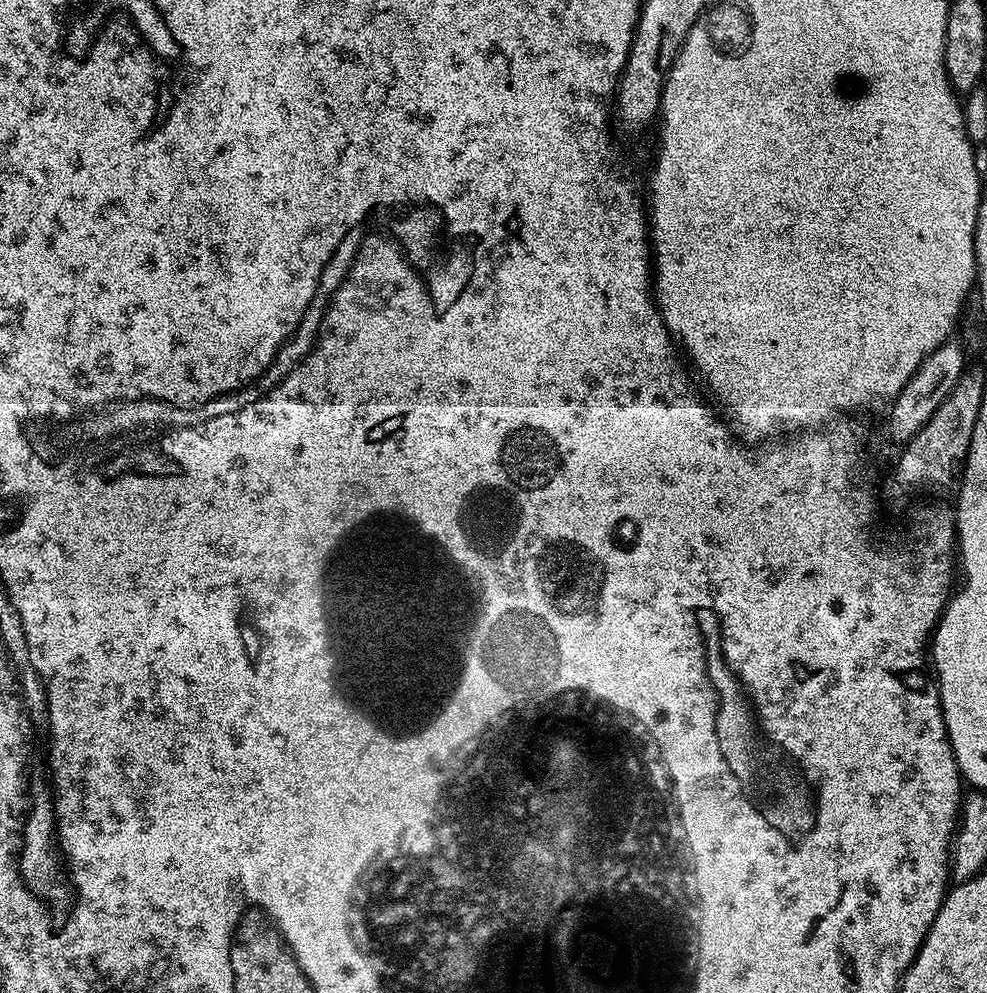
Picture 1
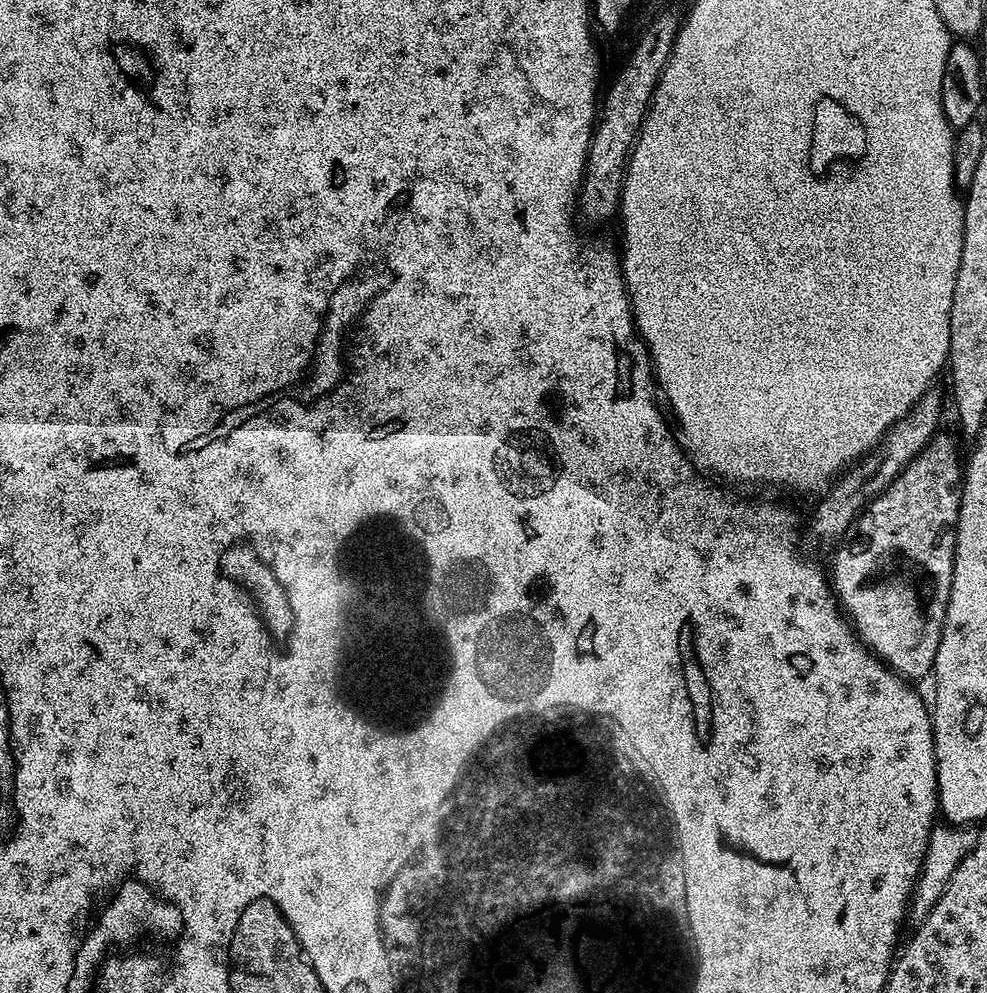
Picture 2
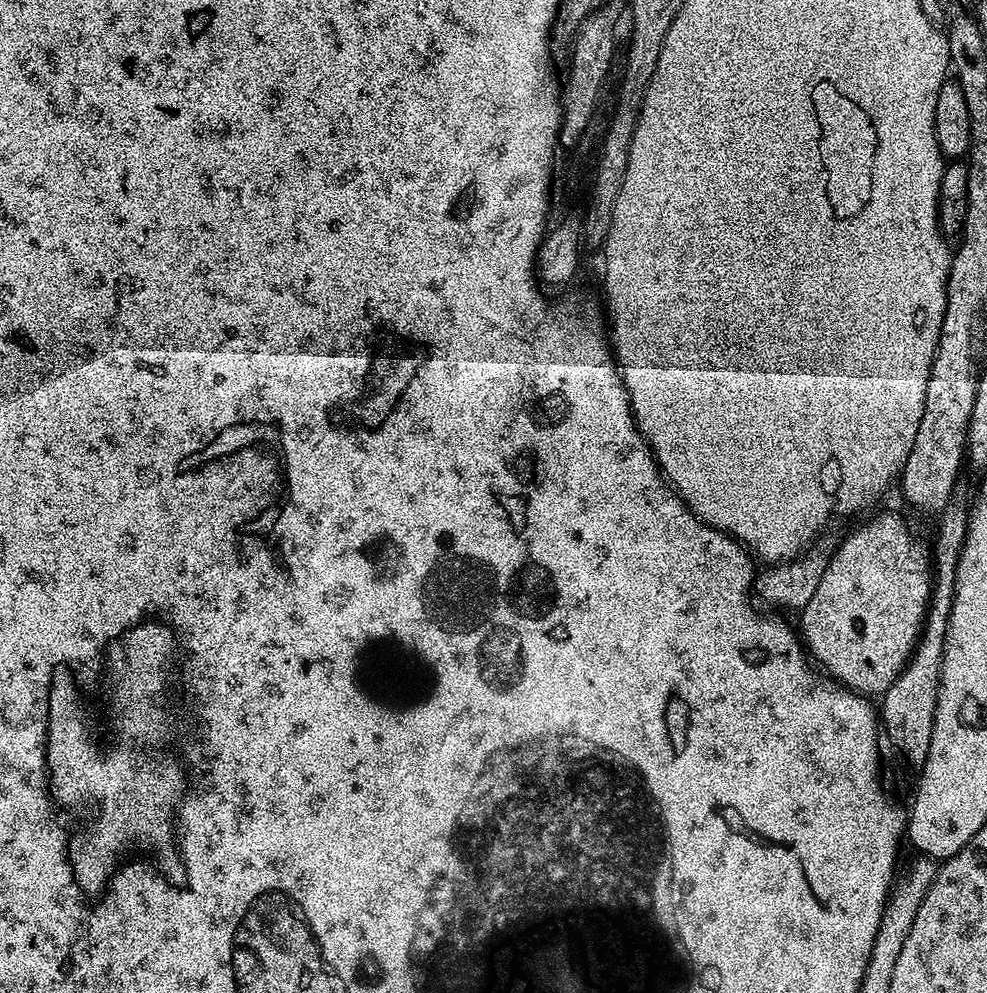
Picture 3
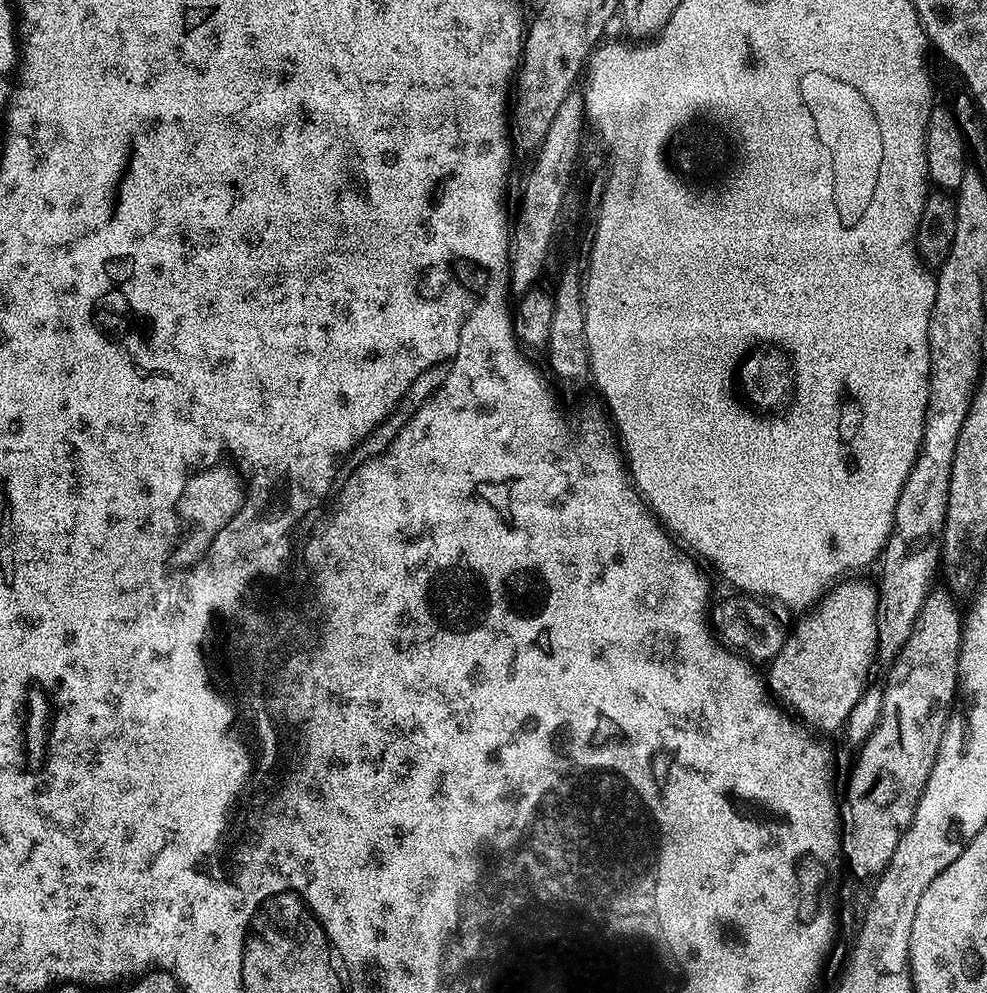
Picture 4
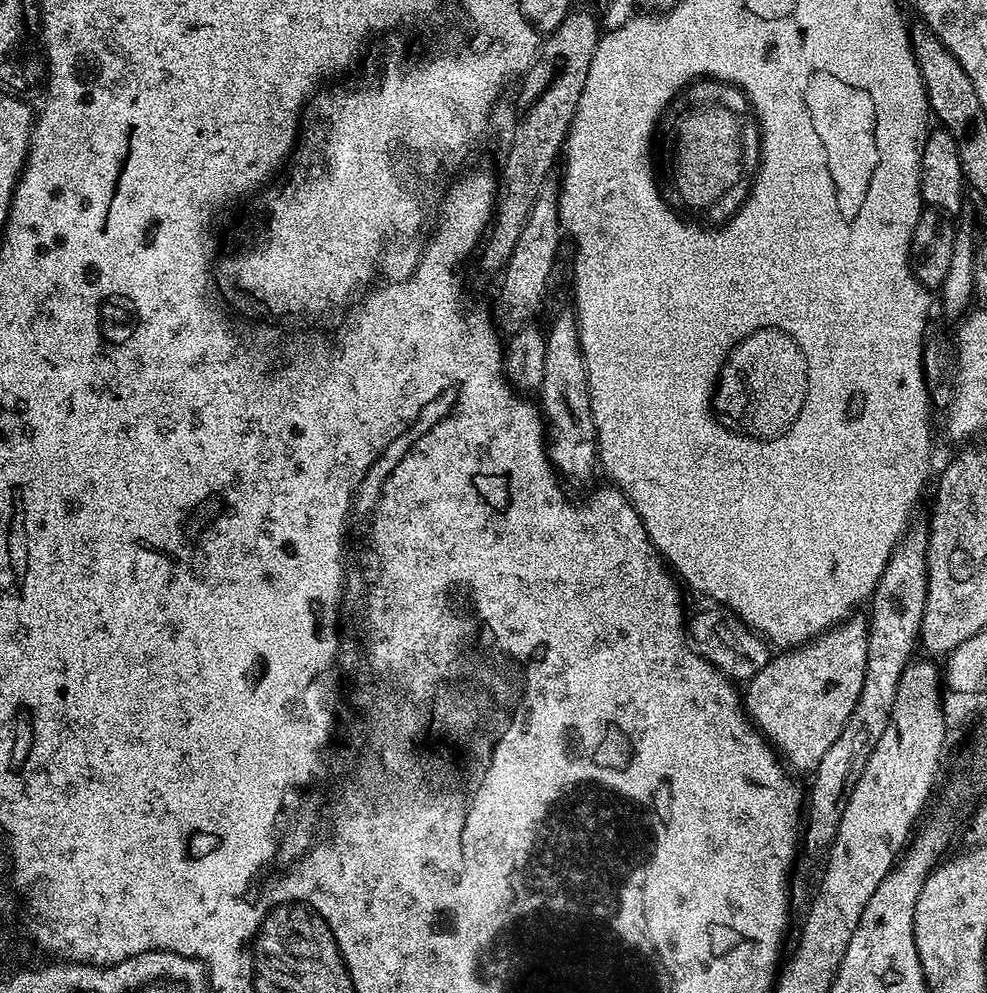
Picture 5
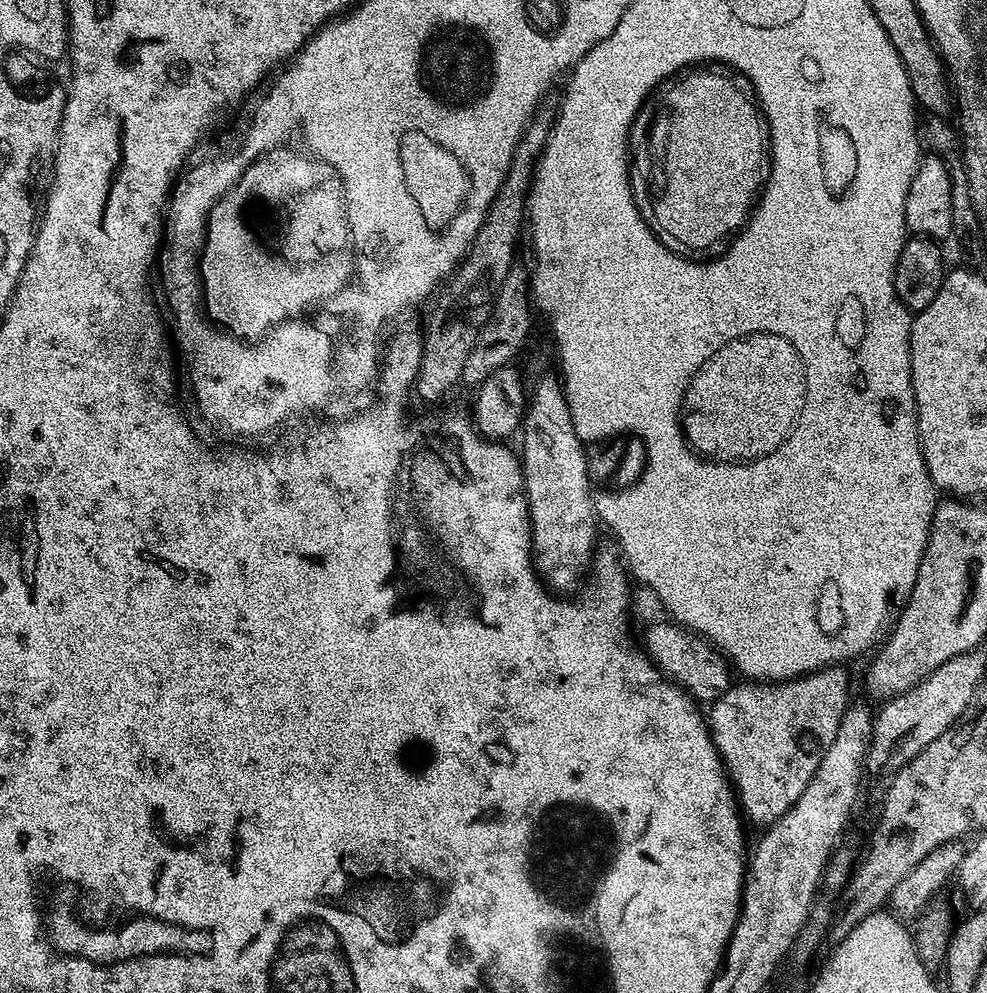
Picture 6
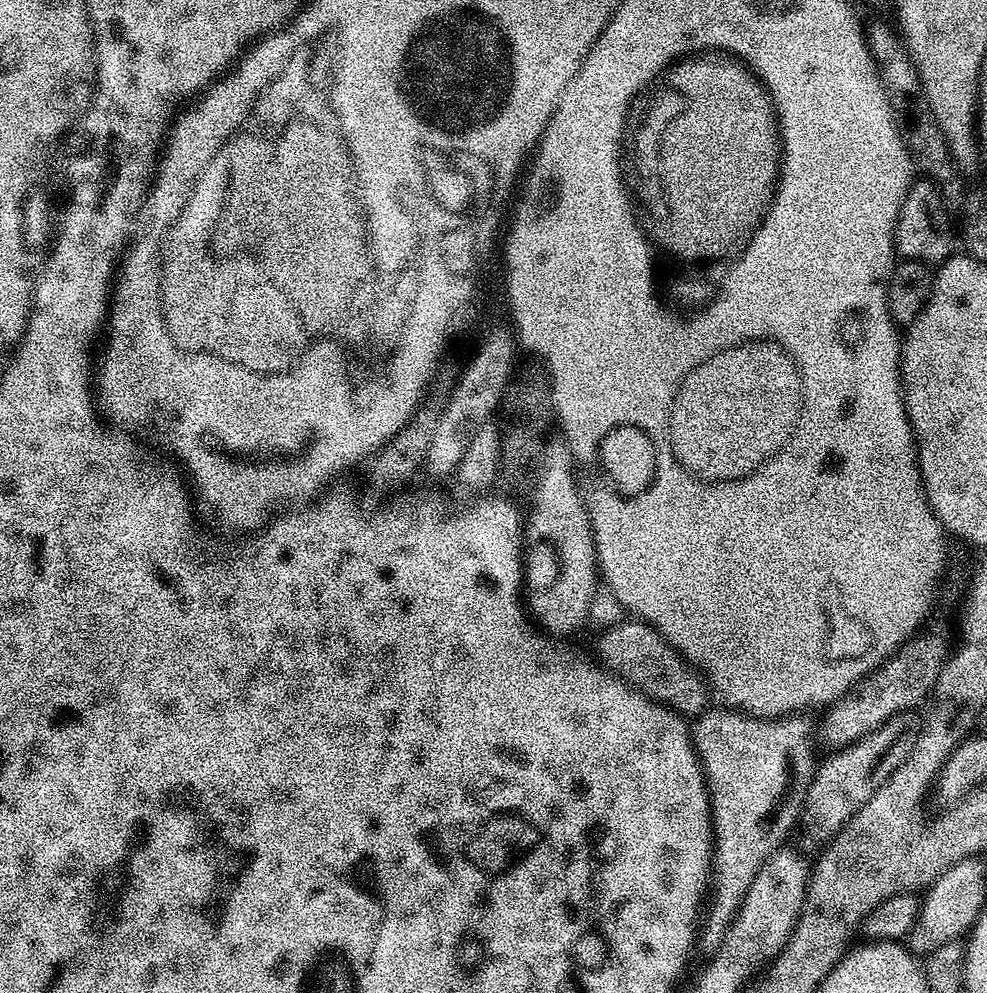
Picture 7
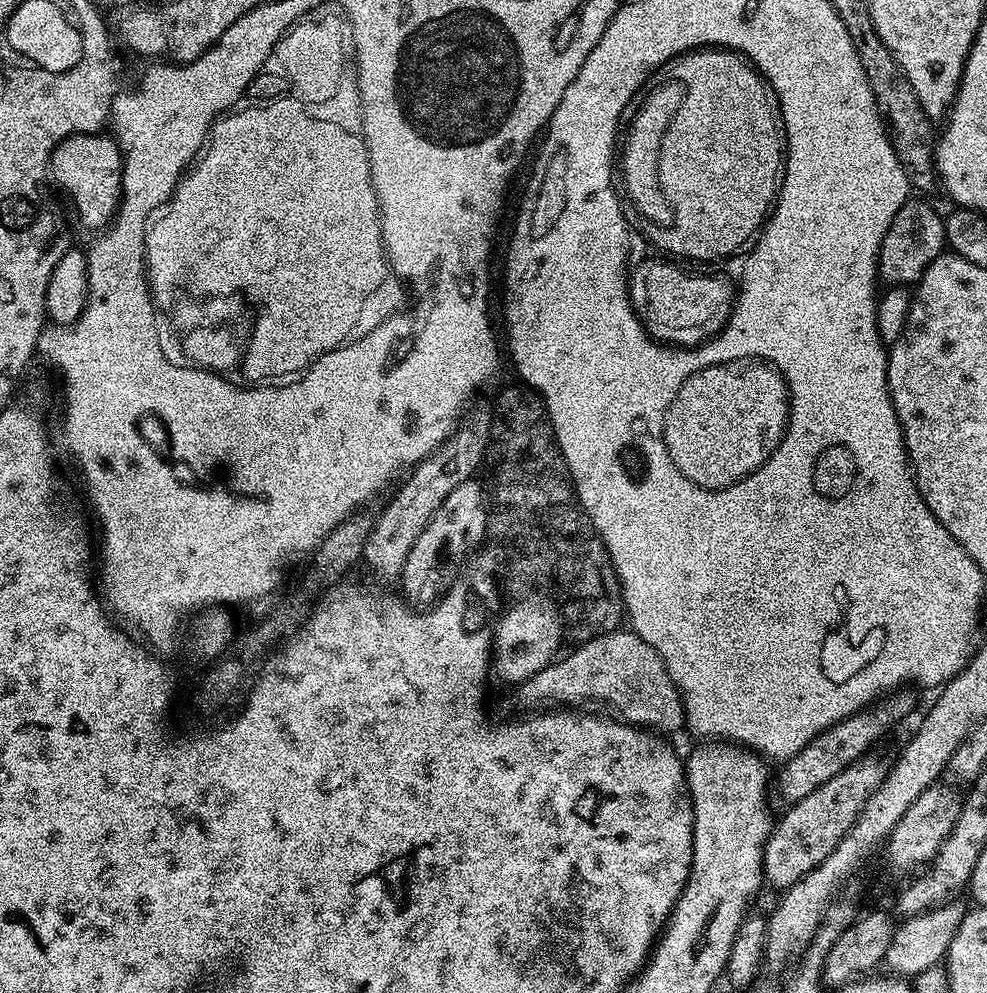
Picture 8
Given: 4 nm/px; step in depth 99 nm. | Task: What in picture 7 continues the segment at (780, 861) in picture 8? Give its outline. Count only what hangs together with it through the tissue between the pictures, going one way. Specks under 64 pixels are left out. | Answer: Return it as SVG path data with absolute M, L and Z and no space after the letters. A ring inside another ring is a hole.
M905 714L890 718L878 730L866 734L848 748L833 751L829 755L832 757L825 764L823 761L812 773L798 821L799 827L804 827L810 843L827 845L833 836L837 836L848 825L850 818L854 818L854 814L858 814L858 810L862 810L862 806L874 798L878 786L882 786L882 782L886 782L890 774L902 766L922 731L921 721L916 721L914 717Z

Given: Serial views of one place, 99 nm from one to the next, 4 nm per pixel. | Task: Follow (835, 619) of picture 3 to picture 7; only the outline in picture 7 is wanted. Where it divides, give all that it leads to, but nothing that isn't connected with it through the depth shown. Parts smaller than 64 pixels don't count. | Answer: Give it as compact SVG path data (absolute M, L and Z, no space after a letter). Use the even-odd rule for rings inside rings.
M727 706L709 707L691 725L692 745L700 759L700 769L704 771L704 781L708 787L708 803L712 809L712 870L710 873L710 899L702 916L702 927L698 940L708 950L720 947L729 926L736 918L740 904L754 882L754 874L785 843L784 840L797 827L804 807L804 796L812 773L818 767L818 760L812 755L818 749L818 728L808 714L782 716L775 720L762 720L759 716L747 716Z

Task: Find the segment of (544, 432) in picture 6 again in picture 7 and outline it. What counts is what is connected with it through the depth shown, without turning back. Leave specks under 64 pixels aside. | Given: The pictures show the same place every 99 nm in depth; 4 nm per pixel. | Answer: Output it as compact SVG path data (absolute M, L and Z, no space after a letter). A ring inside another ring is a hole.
M549 439L544 445L543 460L544 465L538 468L543 479L532 513L532 564L522 568L522 584L524 588L532 584L532 603L526 606L531 619L536 619L549 637L561 638L578 631L592 612L596 580L598 584L596 539L585 497L582 492L580 496L576 476L572 473L572 451L563 439Z

